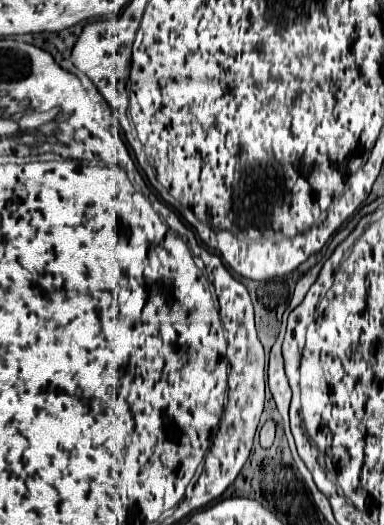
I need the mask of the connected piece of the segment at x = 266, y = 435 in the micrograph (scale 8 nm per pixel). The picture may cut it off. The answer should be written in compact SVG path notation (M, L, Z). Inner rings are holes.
M267 420L259 432L259 442L263 448L269 448L275 438L275 420Z

